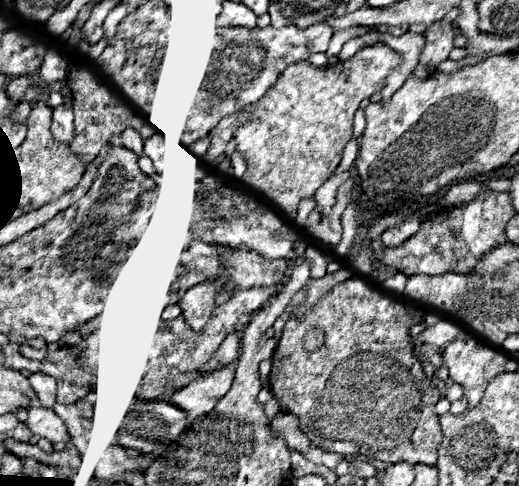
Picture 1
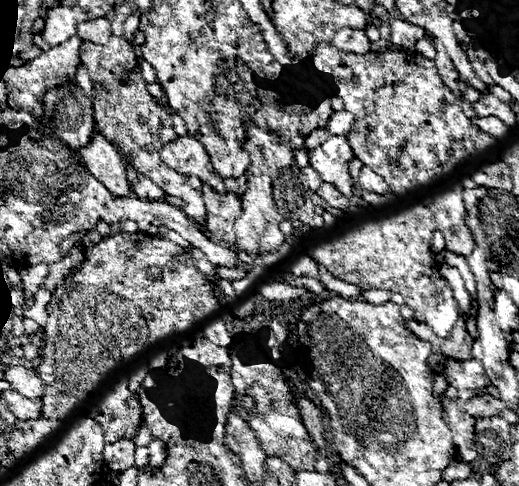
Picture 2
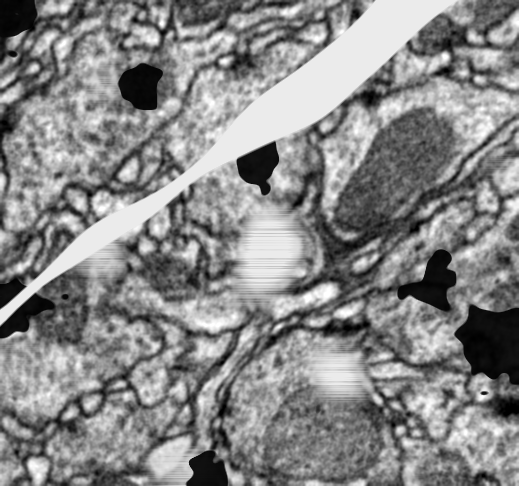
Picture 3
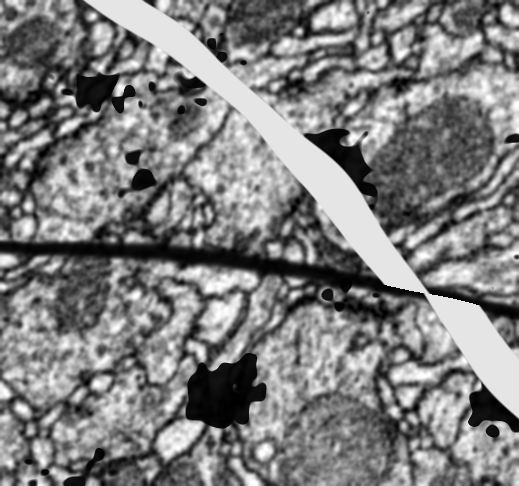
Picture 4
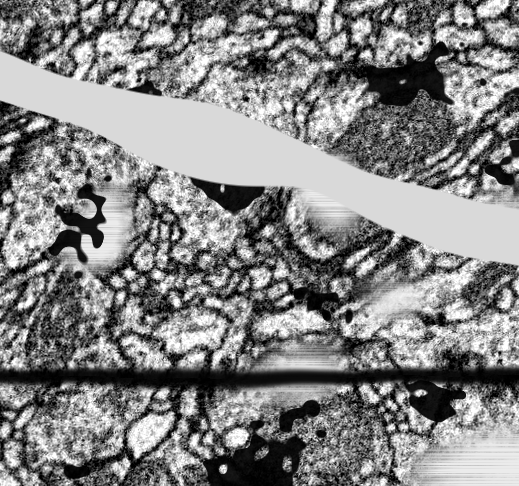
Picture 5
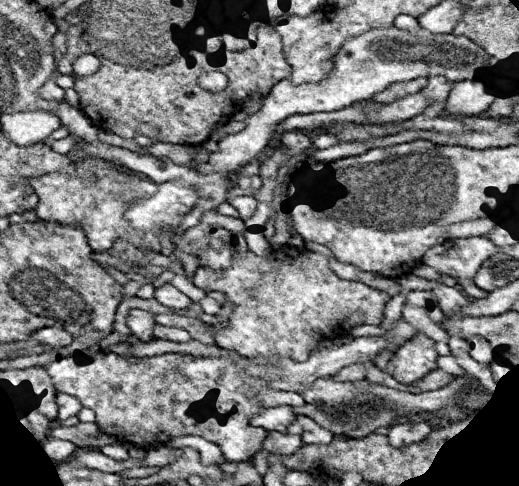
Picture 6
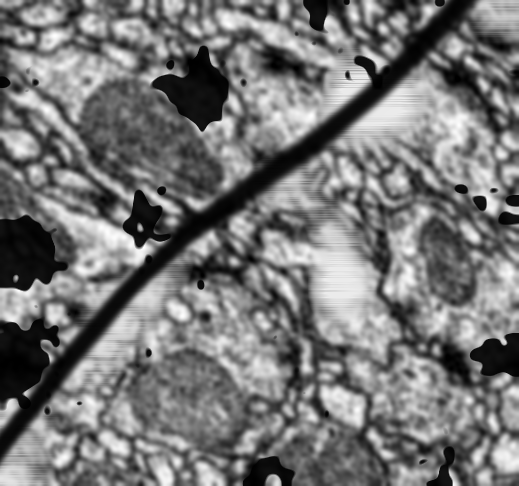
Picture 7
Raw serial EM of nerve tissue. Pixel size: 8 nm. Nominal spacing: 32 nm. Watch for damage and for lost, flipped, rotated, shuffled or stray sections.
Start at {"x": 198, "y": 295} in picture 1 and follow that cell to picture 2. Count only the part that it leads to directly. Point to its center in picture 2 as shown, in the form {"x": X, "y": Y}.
{"x": 189, "y": 158}

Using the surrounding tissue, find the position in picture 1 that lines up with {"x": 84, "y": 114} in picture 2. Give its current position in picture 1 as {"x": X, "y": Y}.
{"x": 153, "y": 411}

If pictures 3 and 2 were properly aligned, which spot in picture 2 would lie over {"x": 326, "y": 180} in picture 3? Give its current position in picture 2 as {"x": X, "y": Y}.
{"x": 358, "y": 306}

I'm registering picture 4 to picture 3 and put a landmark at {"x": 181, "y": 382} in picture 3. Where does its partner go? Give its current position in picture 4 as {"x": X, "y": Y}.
{"x": 190, "y": 354}

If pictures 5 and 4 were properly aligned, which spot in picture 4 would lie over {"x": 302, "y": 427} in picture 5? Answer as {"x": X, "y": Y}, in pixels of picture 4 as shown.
{"x": 325, "y": 443}

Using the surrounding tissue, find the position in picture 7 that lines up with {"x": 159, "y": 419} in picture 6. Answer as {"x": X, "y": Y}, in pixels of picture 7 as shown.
{"x": 442, "y": 93}

